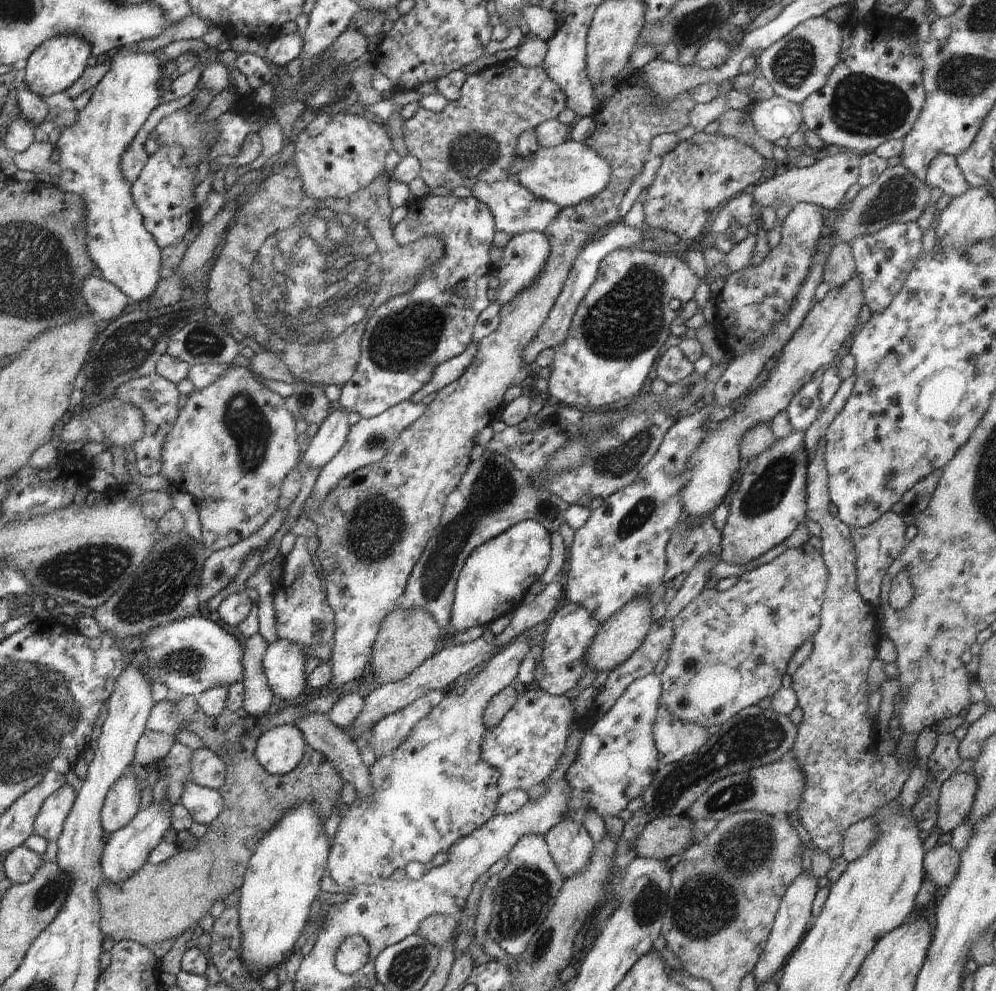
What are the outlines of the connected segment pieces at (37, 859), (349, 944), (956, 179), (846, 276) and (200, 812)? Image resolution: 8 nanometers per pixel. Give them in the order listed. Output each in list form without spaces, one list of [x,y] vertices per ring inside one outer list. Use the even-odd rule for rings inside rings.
[[[24,845],[10,851],[4,860],[5,875],[14,885],[27,883],[43,863],[43,857]]]
[[[362,935],[346,937],[338,947],[336,967],[341,973],[354,974],[359,971],[369,957],[369,944]]]
[[[939,154],[935,156],[928,165],[926,184],[930,188],[940,188],[944,194],[949,194],[951,198],[962,196],[968,189],[972,188],[964,178],[962,171],[958,168],[957,158],[954,155]]]
[[[836,243],[830,249],[823,270],[823,280],[832,287],[839,287],[856,276],[855,260],[850,245],[846,243]]]
[[[192,780],[185,786],[184,794],[179,802],[188,810],[193,822],[200,824],[210,825],[224,808],[224,799],[219,791],[198,786]]]

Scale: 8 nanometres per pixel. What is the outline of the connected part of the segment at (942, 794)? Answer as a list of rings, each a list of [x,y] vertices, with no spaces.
[[[954,773],[941,786],[938,796],[936,830],[952,832],[969,816],[978,788],[974,774]]]

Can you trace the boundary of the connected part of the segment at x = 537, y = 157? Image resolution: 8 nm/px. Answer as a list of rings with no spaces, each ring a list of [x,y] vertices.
[[[566,139],[562,144],[543,147],[529,157],[516,155],[510,165],[509,178],[526,187],[534,196],[553,202],[561,209],[576,206],[580,201],[597,195],[609,184],[610,165],[594,149],[584,143]]]

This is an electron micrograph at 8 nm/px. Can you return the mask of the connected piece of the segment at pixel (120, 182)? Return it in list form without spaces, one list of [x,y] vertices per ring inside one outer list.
[[[122,47],[111,54],[108,72],[93,88],[92,96],[84,110],[79,111],[76,124],[66,127],[54,147],[58,148],[61,168],[58,188],[83,198],[86,205],[87,235],[85,245],[88,254],[102,271],[102,278],[117,286],[124,294],[136,302],[146,303],[155,293],[157,284],[162,280],[161,248],[154,237],[146,230],[142,215],[133,203],[131,185],[125,181],[119,170],[122,154],[131,143],[134,135],[148,120],[150,113],[161,102],[160,88],[163,65],[153,53],[135,51]]]

